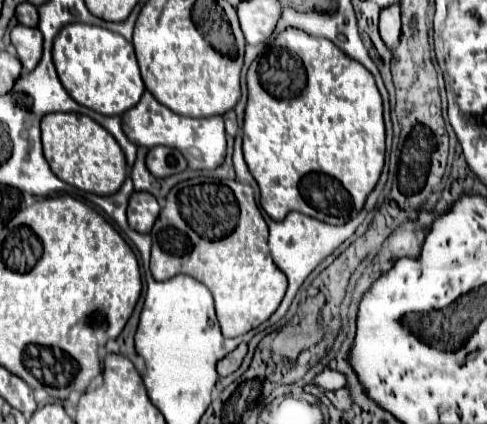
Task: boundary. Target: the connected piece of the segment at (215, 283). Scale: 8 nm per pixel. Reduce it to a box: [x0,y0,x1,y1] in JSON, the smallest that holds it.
[149,176,287,338]

